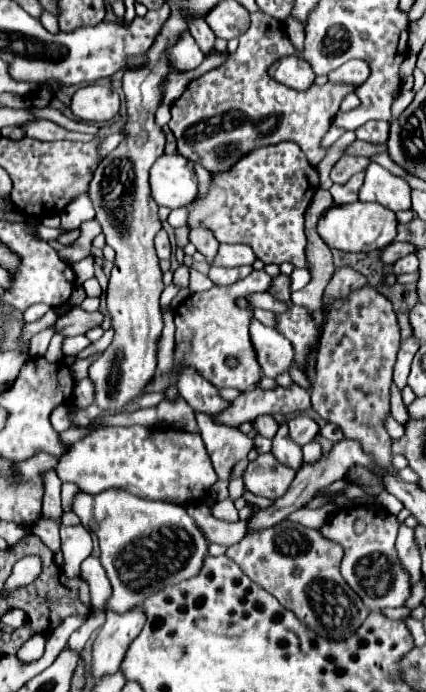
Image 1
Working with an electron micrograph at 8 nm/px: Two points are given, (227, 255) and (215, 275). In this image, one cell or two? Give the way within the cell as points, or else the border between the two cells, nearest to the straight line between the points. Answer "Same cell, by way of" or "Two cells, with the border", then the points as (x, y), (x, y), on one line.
Two cells, with the border (212, 265), (216, 267), (225, 268), (252, 266)

